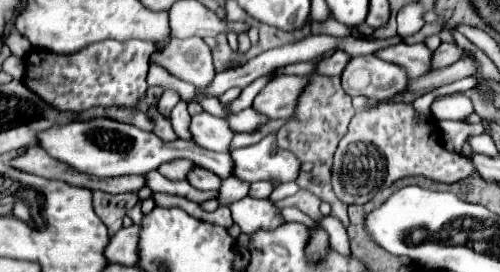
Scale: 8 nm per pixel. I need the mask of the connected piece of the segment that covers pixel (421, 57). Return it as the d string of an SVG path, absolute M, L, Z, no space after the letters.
M421 42L421 44L397 44L389 46L385 50L377 50L377 56L385 62L397 64L409 72L409 78L417 78L425 72L431 70L431 50Z

